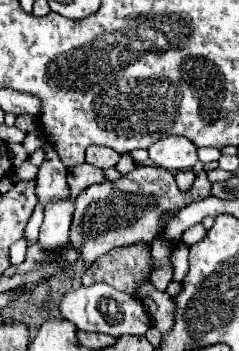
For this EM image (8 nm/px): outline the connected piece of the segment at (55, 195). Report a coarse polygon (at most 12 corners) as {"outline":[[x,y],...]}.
{"outline":[[45,142],[37,200],[45,208],[69,198],[67,168]]}

